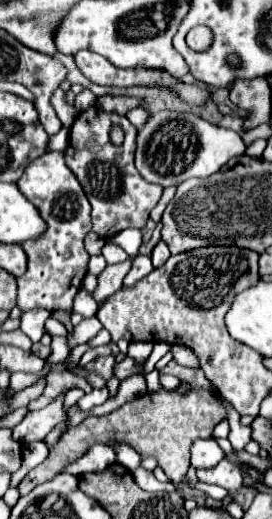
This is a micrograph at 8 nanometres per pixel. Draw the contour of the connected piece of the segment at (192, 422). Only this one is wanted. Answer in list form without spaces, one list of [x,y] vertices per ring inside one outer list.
[[[172,359],[162,369],[162,373],[178,375],[182,383],[192,383],[194,391],[186,397],[180,397],[174,393],[146,393],[142,397],[136,397],[134,401],[124,403],[120,409],[116,409],[108,415],[102,415],[102,417],[88,415],[80,425],[70,427],[60,437],[58,445],[50,451],[48,459],[44,463],[40,463],[38,467],[34,467],[22,479],[22,483],[18,485],[20,495],[28,495],[38,483],[46,483],[46,481],[54,479],[58,473],[64,471],[66,465],[78,461],[88,451],[88,447],[96,445],[96,443],[104,443],[104,445],[126,443],[126,445],[134,447],[134,451],[142,459],[154,457],[170,481],[182,481],[190,467],[190,445],[196,439],[211,438],[214,425],[226,415],[226,411],[218,401],[214,401],[212,383],[208,383],[208,379],[202,375],[202,369],[194,371],[194,369],[182,367]]]

